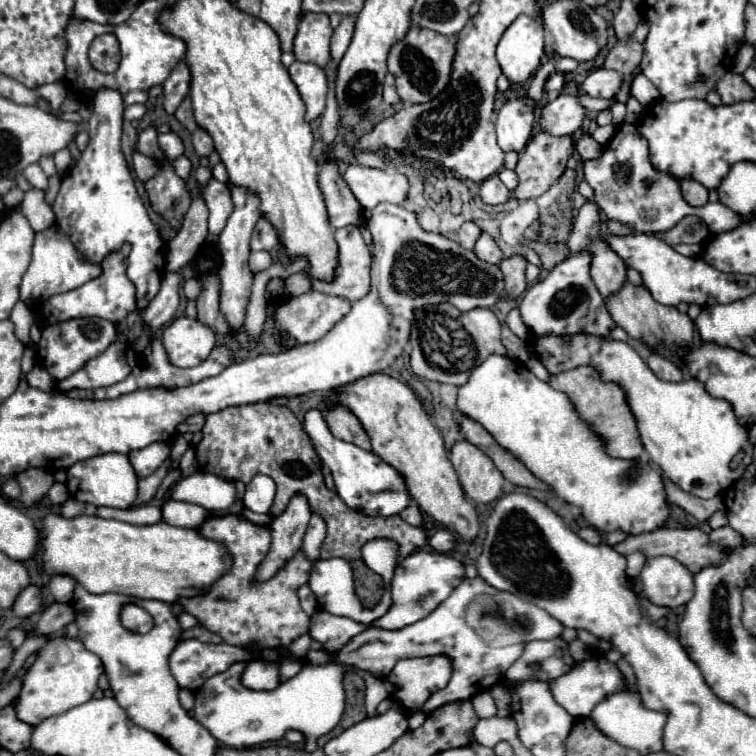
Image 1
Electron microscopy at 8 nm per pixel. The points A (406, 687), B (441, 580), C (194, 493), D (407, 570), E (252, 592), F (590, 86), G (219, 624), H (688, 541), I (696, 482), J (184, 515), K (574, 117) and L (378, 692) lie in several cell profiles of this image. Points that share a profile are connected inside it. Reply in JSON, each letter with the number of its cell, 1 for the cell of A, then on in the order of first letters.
{"A":1,"B":2,"C":3,"D":2,"E":4,"F":5,"G":4,"H":6,"I":7,"J":8,"K":9,"L":10}

